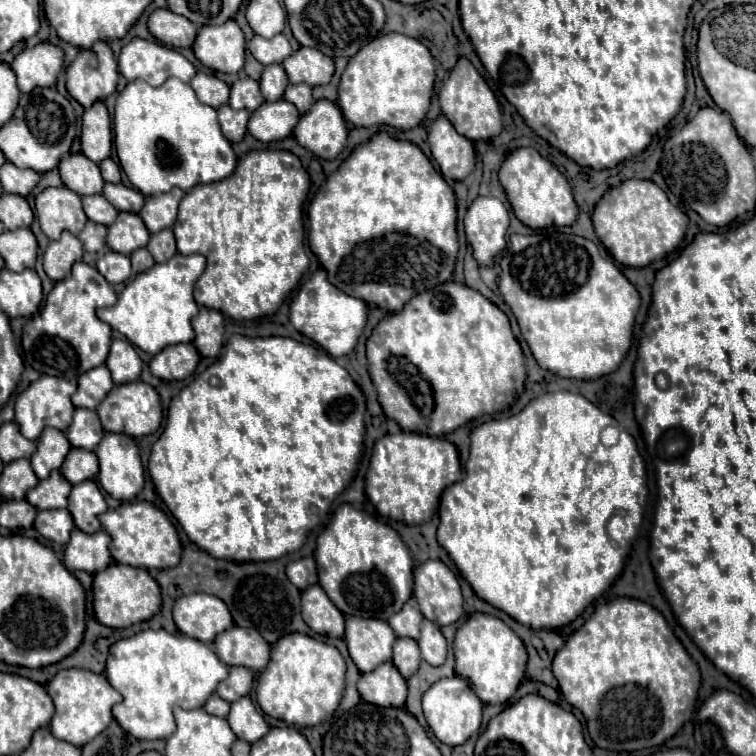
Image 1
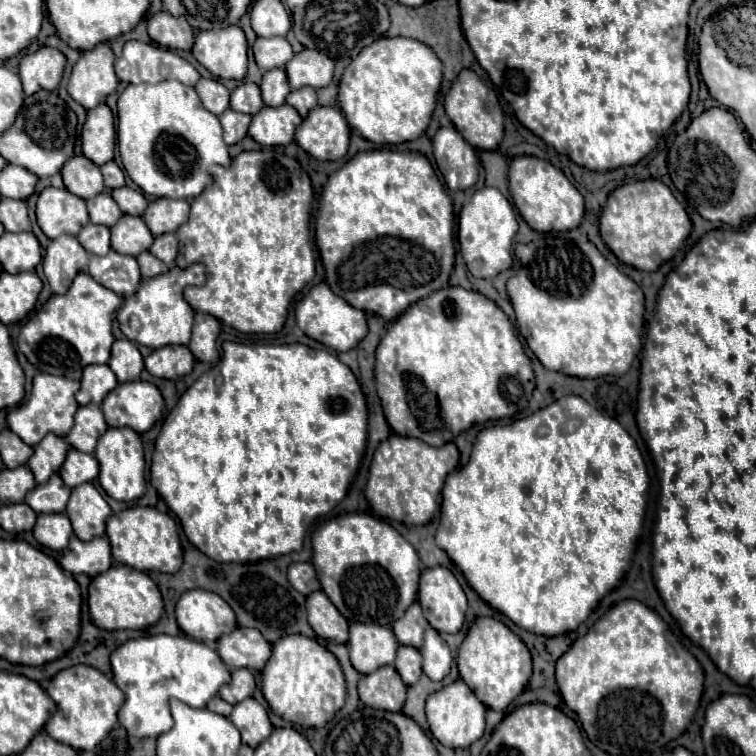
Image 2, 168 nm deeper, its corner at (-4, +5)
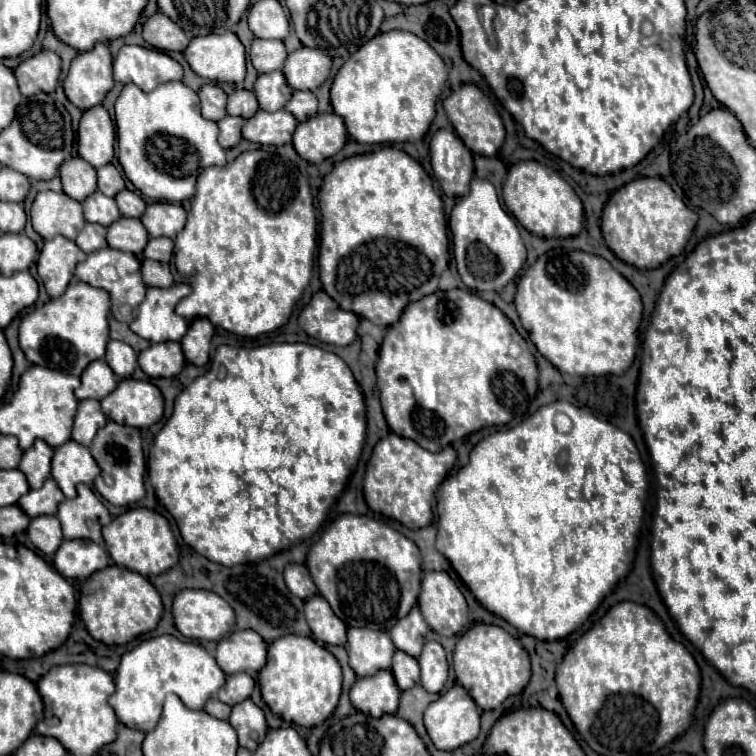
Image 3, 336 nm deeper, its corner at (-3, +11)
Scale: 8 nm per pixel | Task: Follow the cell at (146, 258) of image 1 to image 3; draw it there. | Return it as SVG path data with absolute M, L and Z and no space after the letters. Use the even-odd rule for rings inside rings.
M144 259L144 261L142 261L142 277L144 277L144 283L146 283L148 287L166 289L168 285L174 283L168 265L158 263L158 261L150 261L150 259Z

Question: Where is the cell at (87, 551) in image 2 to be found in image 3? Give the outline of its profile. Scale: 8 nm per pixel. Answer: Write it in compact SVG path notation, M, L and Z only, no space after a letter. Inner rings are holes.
M74 539L74 541L62 541L60 549L54 555L52 565L62 577L84 581L94 571L108 567L110 557L94 541Z

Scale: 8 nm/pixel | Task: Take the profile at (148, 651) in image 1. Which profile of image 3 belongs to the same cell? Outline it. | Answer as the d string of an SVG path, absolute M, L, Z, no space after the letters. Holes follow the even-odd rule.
M162 635L142 641L138 647L122 655L116 671L116 693L108 699L116 717L130 729L152 731L160 719L162 703L168 693L182 699L188 709L202 709L210 697L224 685L224 673L216 659L194 641L180 641L172 635Z

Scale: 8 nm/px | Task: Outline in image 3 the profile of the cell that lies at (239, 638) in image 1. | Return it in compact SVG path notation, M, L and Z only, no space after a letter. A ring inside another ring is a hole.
M232 631L218 641L216 663L226 675L258 673L266 661L266 643L256 631Z

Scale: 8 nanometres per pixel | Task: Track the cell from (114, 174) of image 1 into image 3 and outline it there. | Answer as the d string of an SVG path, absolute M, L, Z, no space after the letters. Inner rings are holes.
M112 163L98 169L98 191L100 193L104 193L106 197L116 197L116 193L120 193L122 189L124 189L124 179Z

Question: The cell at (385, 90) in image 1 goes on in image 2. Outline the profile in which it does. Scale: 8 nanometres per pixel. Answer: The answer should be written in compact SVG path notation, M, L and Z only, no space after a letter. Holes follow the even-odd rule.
M381 37L345 69L339 83L339 105L349 125L365 139L373 143L411 141L431 121L441 77L441 61L425 43L407 37Z

